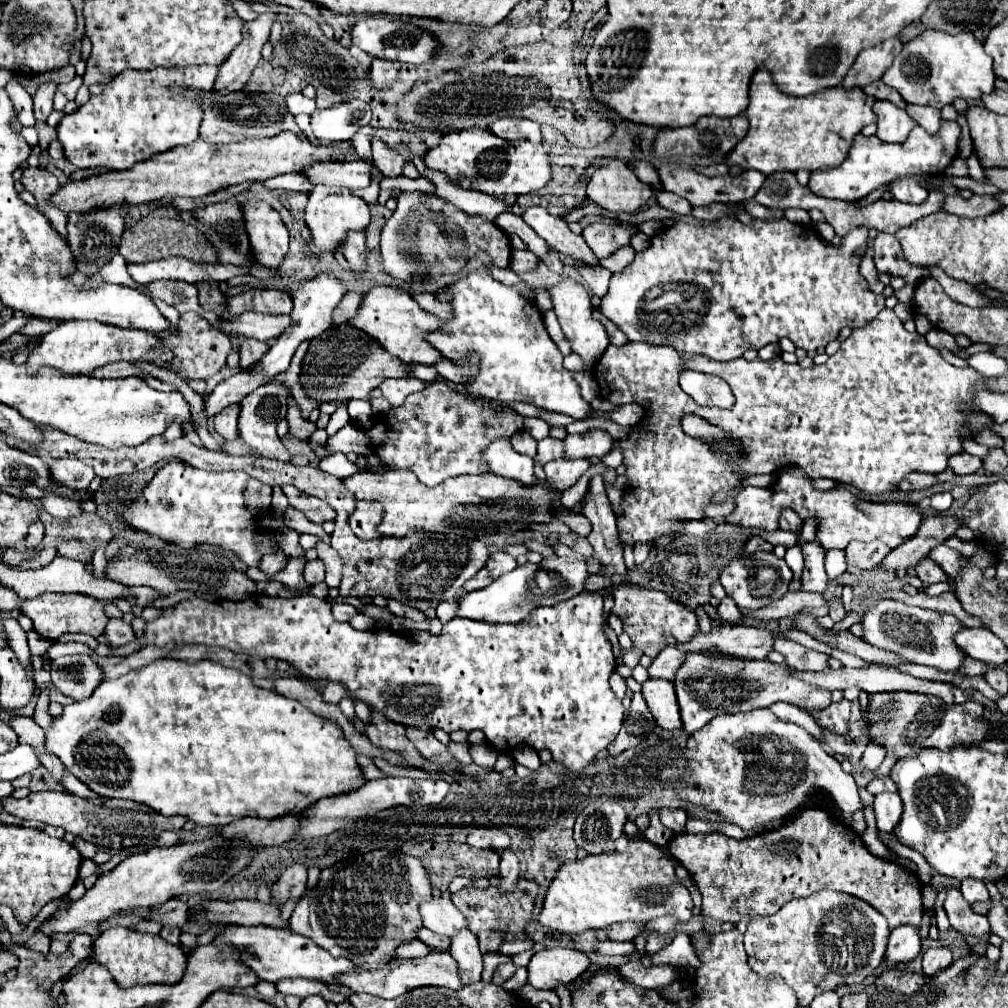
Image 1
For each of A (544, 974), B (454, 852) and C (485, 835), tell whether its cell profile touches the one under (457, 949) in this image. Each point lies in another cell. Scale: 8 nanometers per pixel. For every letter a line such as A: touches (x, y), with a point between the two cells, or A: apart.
A: apart
B: apart
C: apart

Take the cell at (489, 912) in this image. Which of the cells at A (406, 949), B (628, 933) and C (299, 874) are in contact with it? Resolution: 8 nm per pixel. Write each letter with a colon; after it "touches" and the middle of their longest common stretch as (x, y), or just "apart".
A: apart
B: apart
C: apart

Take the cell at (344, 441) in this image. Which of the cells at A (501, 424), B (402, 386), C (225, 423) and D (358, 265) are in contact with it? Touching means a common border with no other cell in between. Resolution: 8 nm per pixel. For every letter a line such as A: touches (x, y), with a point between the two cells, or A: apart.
A: touches (368, 440)
B: apart
C: apart
D: apart

